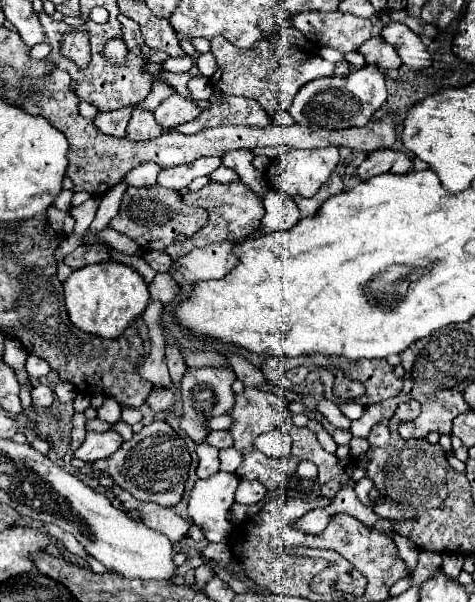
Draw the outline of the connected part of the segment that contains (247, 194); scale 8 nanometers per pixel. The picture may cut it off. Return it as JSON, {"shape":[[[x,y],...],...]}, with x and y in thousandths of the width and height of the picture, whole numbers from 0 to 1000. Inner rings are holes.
{"shape":[[[495,299],[486,306],[461,306],[461,302],[440,302],[432,312],[415,316],[415,319],[394,319],[385,326],[385,336],[406,339],[406,342],[423,342],[440,352],[440,369],[436,375],[406,389],[402,395],[389,395],[389,402],[377,405],[360,405],[347,412],[347,419],[360,429],[377,429],[389,425],[394,419],[402,419],[406,412],[423,412],[436,405],[453,405],[453,402],[469,402],[469,399],[516,399],[524,395],[545,375],[549,375],[549,362],[558,355],[549,326],[537,322],[520,306],[512,306],[507,299]]]}

